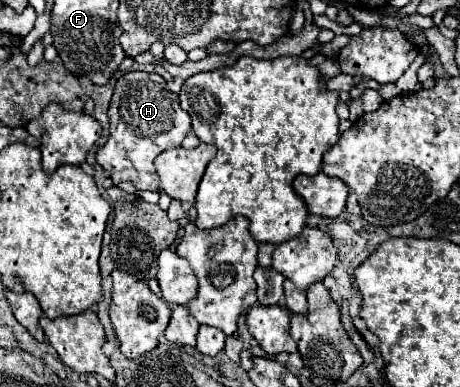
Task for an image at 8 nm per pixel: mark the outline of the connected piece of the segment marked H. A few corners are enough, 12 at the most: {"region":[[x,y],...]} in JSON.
{"region":[[124,73],[96,161],[112,183],[160,191],[154,157],[190,115],[158,73]]}

